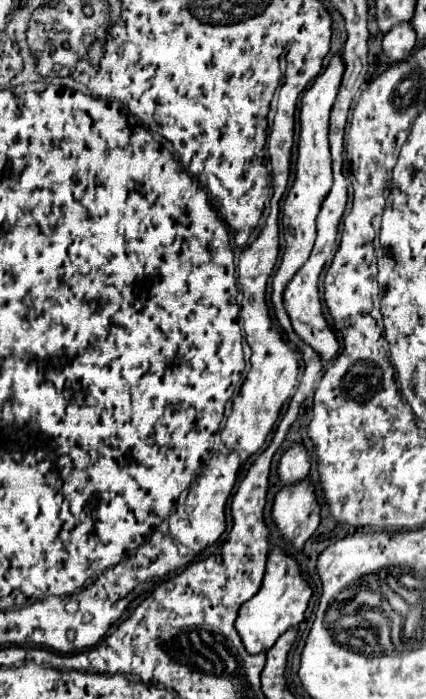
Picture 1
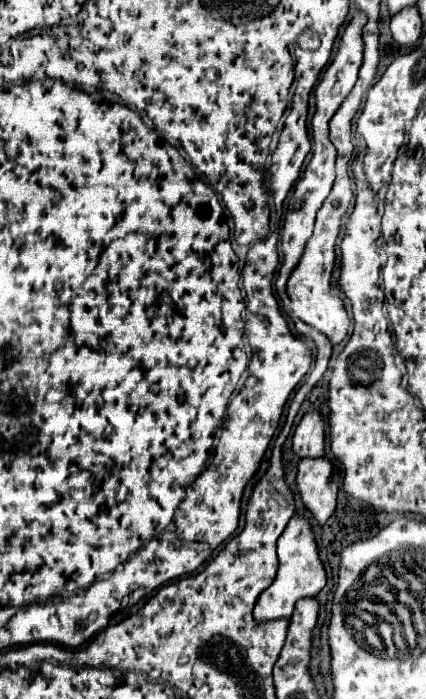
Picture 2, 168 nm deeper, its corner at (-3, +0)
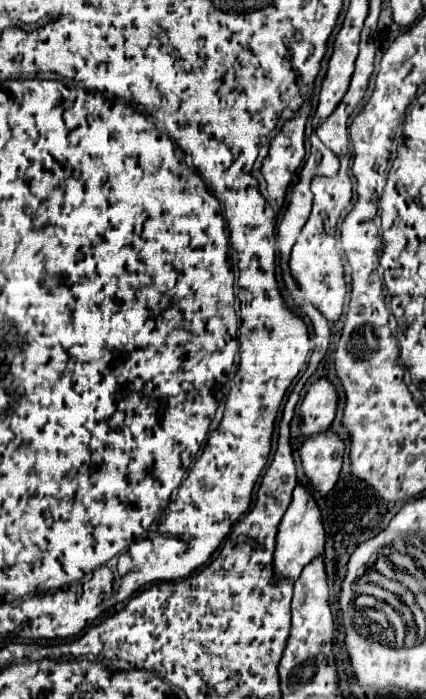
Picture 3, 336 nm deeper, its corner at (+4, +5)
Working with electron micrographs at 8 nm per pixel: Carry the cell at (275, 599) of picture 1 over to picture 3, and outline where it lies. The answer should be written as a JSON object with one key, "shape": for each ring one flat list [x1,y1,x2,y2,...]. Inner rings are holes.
{"shape":[[297,485,293,491,291,505,279,523,275,561,273,561,273,581,281,581,281,579,295,581,301,575,303,567,321,555,323,545,325,545,325,539,323,539,319,507,317,507,313,495,309,493,309,489,303,485]]}

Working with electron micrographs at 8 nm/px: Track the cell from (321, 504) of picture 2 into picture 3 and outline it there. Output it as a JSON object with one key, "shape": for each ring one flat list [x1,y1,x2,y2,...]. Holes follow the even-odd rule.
{"shape":[[333,431,311,435,309,439,305,439,299,451,303,473,321,497,327,497,327,493,335,487,339,479,343,451,345,445]]}

